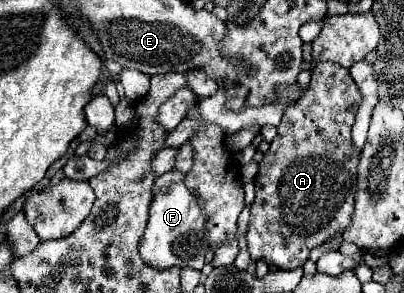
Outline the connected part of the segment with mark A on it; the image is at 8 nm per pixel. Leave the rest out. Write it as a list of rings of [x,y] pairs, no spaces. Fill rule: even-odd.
[[[327,61],[315,65],[309,89],[295,105],[285,109],[279,133],[269,145],[269,151],[265,153],[265,159],[261,161],[259,173],[255,177],[257,193],[251,205],[251,221],[247,231],[247,249],[255,263],[265,261],[267,265],[275,265],[279,269],[295,269],[309,259],[309,251],[313,247],[347,229],[357,189],[359,153],[351,143],[351,125],[355,121],[359,103],[361,93],[349,71],[337,63]]]

